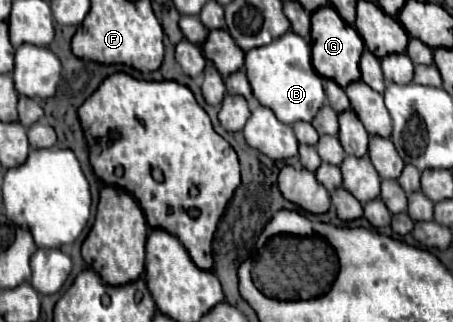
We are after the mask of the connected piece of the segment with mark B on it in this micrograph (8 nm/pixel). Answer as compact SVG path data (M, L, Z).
M293 30L267 46L259 46L245 54L245 72L255 98L271 108L281 122L311 122L325 104L323 78L311 66L311 46Z

